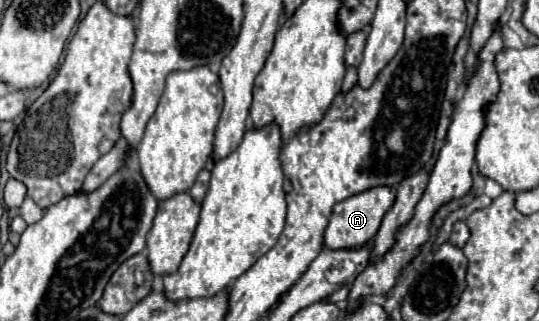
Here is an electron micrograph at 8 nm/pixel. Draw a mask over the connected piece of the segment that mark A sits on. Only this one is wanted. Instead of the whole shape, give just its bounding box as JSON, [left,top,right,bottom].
[324,186,396,250]

